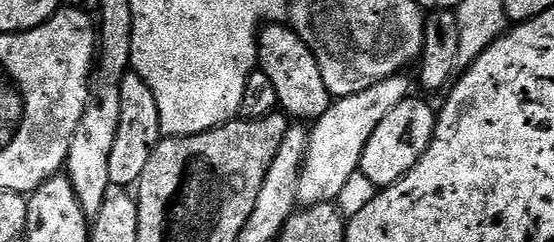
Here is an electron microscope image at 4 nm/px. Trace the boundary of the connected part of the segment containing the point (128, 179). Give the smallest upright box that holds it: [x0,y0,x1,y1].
[108,73,163,186]

